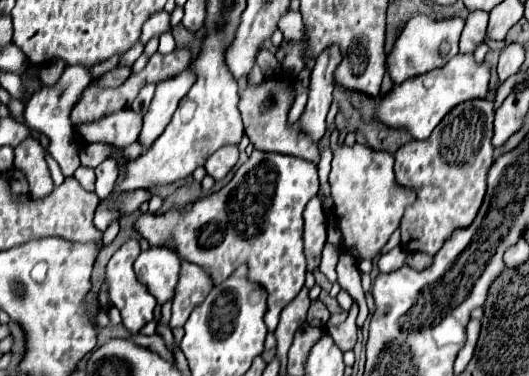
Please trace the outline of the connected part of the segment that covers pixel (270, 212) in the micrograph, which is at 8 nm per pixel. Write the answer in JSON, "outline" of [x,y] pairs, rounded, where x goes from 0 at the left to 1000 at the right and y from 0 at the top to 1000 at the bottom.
{"outline":[[[480,402],[480,407],[469,418],[469,428],[450,449],[450,460],[439,471],[439,481],[435,481],[427,497],[420,497],[412,513],[393,519],[393,524],[386,524],[386,529],[378,529],[378,535],[371,535],[371,540],[348,551],[348,556],[325,556],[325,561],[318,561],[318,566],[310,566],[310,572],[280,572],[280,566],[276,566],[276,572],[268,572],[268,577],[263,577],[257,593],[253,593],[253,609],[257,609],[257,614],[261,614],[261,620],[265,620],[287,654],[299,654],[310,646],[333,646],[336,678],[340,678],[344,689],[359,694],[359,699],[378,705],[378,710],[397,731],[397,742],[401,742],[405,758],[427,747],[427,737],[435,737],[435,726],[442,726],[457,699],[465,699],[465,705],[469,705],[469,747],[476,747],[476,753],[491,758],[491,763],[499,763],[503,779],[507,779],[507,795],[503,795],[507,827],[503,827],[503,838],[499,838],[499,854],[503,854],[507,880],[518,880],[522,864],[526,864],[526,848],[529,848],[529,827],[533,827],[533,822],[563,785],[563,774],[575,763],[578,684],[575,684],[575,652],[571,652],[571,598],[575,598],[575,588],[571,588],[571,561],[575,561],[578,540],[582,540],[597,513],[601,513],[601,449],[597,449],[594,434],[571,428],[567,418],[552,418],[552,412],[491,407],[491,402]]]}

